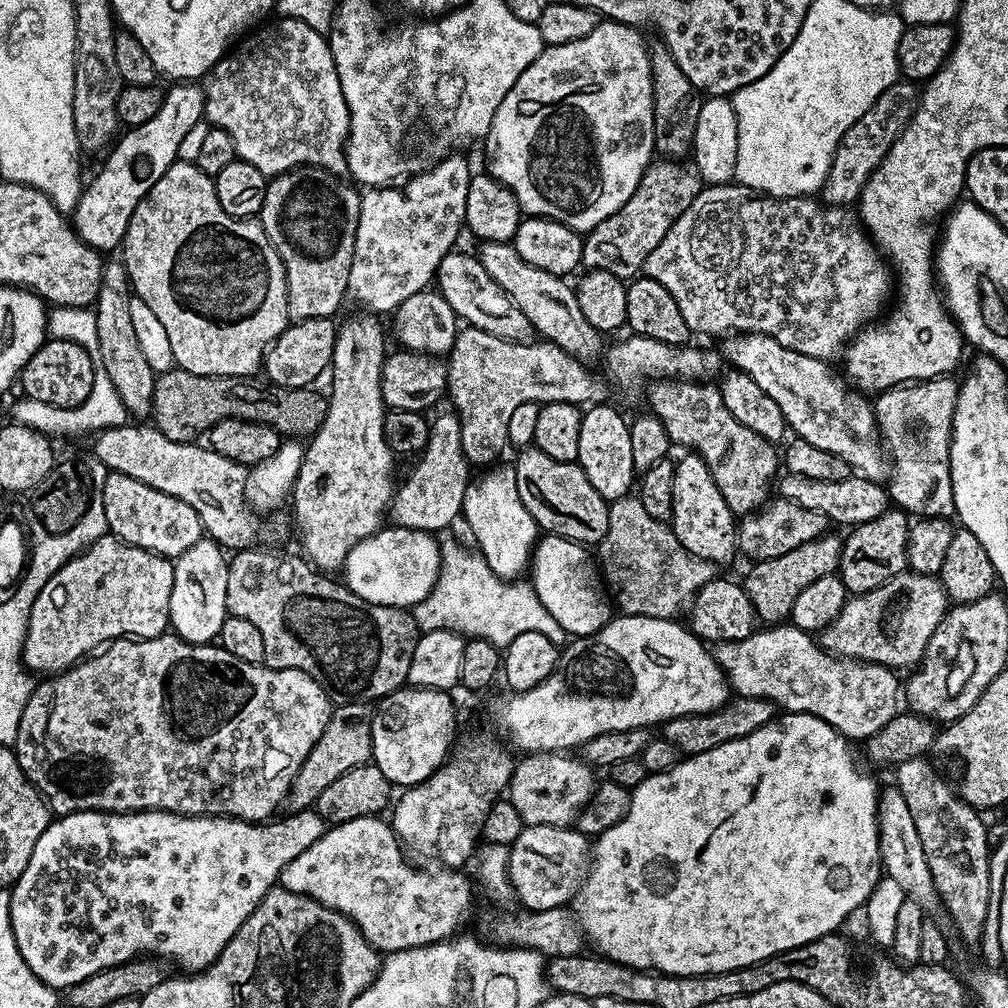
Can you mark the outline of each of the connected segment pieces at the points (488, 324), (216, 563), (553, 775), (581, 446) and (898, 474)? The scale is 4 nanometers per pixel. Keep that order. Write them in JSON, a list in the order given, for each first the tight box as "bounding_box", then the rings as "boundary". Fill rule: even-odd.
[{"bounding_box":[435,251,533,341],"boundary":[[[460,251],[448,252],[438,266],[435,283],[438,285],[440,295],[446,298],[446,302],[450,302],[457,317],[465,325],[478,330],[486,330],[486,334],[494,334],[503,340],[527,341],[528,332],[533,331],[533,326],[526,318],[526,314],[522,314],[518,306],[514,306],[506,290],[502,290],[502,286],[498,286],[494,278],[490,278],[490,274],[475,255],[467,256],[466,253]]]},{"bounding_box":[168,538,228,644],"boundary":[[[202,538],[180,556],[175,557],[174,590],[170,590],[168,618],[175,635],[191,644],[211,644],[219,637],[224,617],[228,615],[226,606],[226,578],[228,560],[225,549],[215,540]]]},{"bounding_box":[506,752,594,828],"boundary":[[[536,752],[523,757],[524,761],[517,763],[512,770],[512,777],[506,789],[506,799],[513,804],[525,825],[558,826],[566,828],[575,825],[580,819],[580,811],[592,799],[594,791],[593,769],[585,764],[583,759],[572,754],[553,754],[551,752]]]},{"bounding_box":[578,403,638,502],"boundary":[[[593,403],[580,418],[578,434],[578,463],[580,469],[590,478],[590,486],[598,490],[603,500],[609,502],[629,495],[633,491],[638,471],[634,466],[630,446],[629,421],[616,408],[608,404]]]},{"bounding_box":[874,375,960,518],"boundary":[[[951,375],[935,376],[929,380],[918,380],[898,384],[879,393],[874,400],[874,411],[878,425],[878,435],[886,453],[890,467],[886,472],[886,491],[891,503],[913,517],[942,516],[952,518],[956,515],[956,503],[952,493],[950,474],[950,446],[952,445],[952,423],[958,402],[960,385]]]}]

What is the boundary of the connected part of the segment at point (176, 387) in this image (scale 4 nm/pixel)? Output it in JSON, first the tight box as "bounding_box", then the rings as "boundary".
{"bounding_box":[151,366,328,444],"boundary":[[[175,366],[167,372],[159,373],[156,377],[156,385],[152,394],[151,423],[166,438],[183,444],[195,441],[203,437],[208,429],[213,428],[222,418],[242,418],[243,420],[257,420],[263,424],[271,424],[281,437],[284,438],[311,438],[322,426],[322,422],[328,413],[328,401],[325,393],[315,392],[316,388],[309,386],[304,388],[283,388],[271,382],[259,384],[256,378],[246,376],[203,376],[202,374],[190,374],[185,368]]]}

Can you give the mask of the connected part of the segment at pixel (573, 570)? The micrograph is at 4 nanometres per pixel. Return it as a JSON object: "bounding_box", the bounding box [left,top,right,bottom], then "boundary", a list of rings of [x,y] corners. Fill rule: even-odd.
{"bounding_box":[532,534,614,638],"boundary":[[[551,534],[541,535],[532,550],[532,588],[538,594],[542,606],[550,610],[554,622],[558,622],[558,626],[562,626],[562,630],[566,630],[572,638],[594,634],[614,616],[601,573],[593,557],[592,560],[588,557],[588,552],[589,549],[583,544]]]}

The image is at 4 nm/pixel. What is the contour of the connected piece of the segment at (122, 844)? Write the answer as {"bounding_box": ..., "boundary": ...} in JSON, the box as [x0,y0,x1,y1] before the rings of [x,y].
{"bounding_box":[10,810,326,990],"boundary":[[[296,810],[288,815],[292,816],[285,820],[276,818],[271,822],[235,820],[233,816],[180,816],[177,812],[75,812],[53,819],[42,838],[34,842],[34,854],[30,854],[26,870],[22,870],[22,874],[10,888],[10,918],[22,958],[38,979],[55,990],[71,990],[75,984],[89,980],[102,970],[124,964],[127,960],[147,957],[149,954],[181,964],[185,973],[203,972],[219,958],[230,938],[238,934],[242,922],[246,922],[246,918],[254,914],[262,898],[266,898],[271,888],[277,887],[280,871],[290,862],[294,862],[294,858],[298,858],[302,850],[314,846],[314,842],[318,842],[318,838],[322,838],[326,831],[326,821],[315,810]]]}

